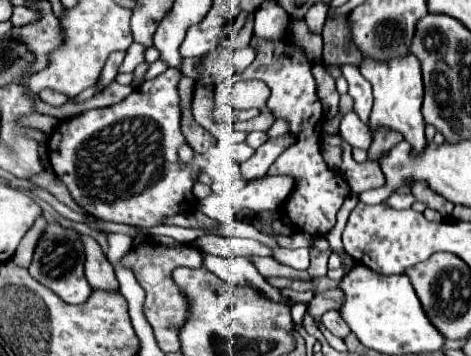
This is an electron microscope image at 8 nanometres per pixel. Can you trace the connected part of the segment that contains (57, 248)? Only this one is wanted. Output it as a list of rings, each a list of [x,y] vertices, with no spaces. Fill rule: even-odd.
[[[53,221],[53,223],[47,223],[43,235],[39,237],[39,241],[35,245],[33,261],[27,267],[27,271],[31,273],[31,277],[35,281],[39,281],[47,289],[51,289],[63,301],[67,301],[71,305],[79,305],[79,303],[85,303],[89,299],[89,295],[93,293],[91,285],[85,279],[83,263],[85,263],[85,249],[83,249],[79,231],[75,231],[73,227],[63,227],[61,223]]]

